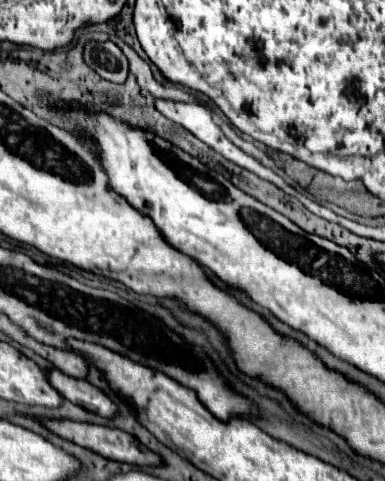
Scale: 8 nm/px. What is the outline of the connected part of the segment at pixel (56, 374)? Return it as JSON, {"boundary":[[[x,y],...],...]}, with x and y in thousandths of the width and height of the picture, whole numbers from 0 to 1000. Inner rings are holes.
{"boundary":[[[140,767],[125,775],[130,796],[151,805],[151,813],[192,842],[218,846],[223,854],[239,859],[260,859],[275,871],[291,871],[306,863],[306,846],[291,838],[291,830],[260,813],[255,805],[244,805],[239,796],[218,792],[218,788],[187,788],[177,780],[166,780],[161,771]]]}

